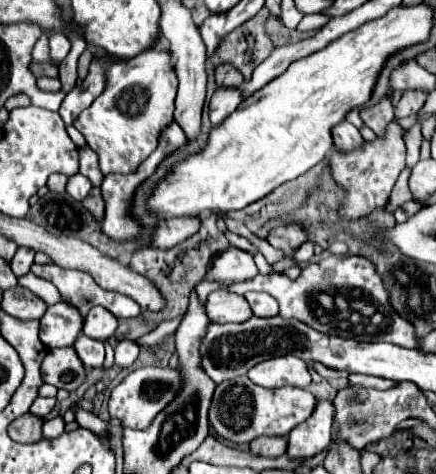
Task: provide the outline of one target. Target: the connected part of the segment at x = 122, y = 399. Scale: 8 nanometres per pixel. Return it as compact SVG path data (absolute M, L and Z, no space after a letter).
M149 366L149 368L139 368L135 372L131 372L129 376L125 376L125 380L113 388L111 392L111 418L119 418L123 422L123 426L131 426L131 428L147 428L155 416L175 400L175 396L181 392L179 388L183 388L183 378L181 372L177 368L157 368L157 366Z

